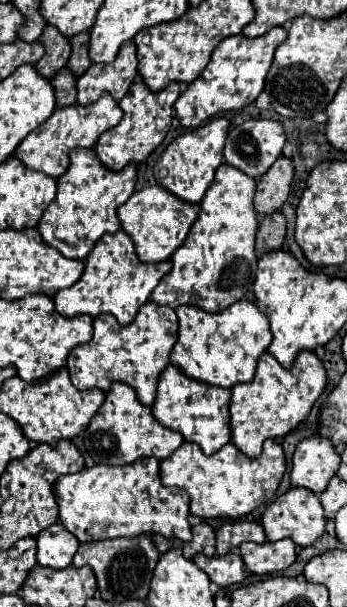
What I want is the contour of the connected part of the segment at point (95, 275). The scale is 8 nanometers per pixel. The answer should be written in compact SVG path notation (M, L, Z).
M118 230L116 234L104 234L104 238L96 242L94 250L84 260L84 274L80 280L70 288L60 290L54 296L54 306L62 316L112 314L118 324L128 326L134 320L138 308L146 304L148 296L158 286L162 276L170 272L170 268L170 260L162 264L142 264L136 256L132 240L128 240L124 230Z

